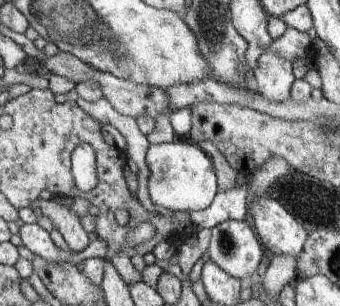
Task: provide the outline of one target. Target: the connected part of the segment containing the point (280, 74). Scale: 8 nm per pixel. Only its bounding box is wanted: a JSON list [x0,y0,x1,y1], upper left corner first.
[253,50,295,102]

